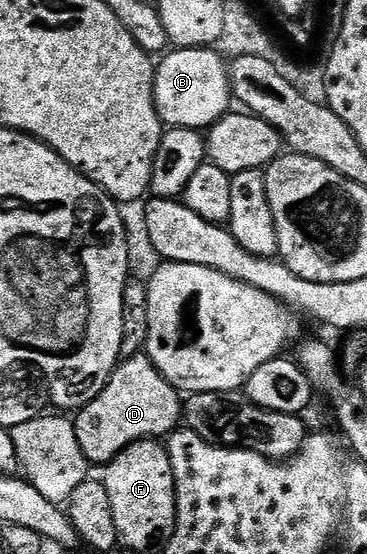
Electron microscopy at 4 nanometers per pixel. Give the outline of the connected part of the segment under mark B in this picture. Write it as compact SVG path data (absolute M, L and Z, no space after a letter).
M213 46L170 49L157 60L154 104L167 128L183 127L197 132L209 129L231 110L230 101L230 68L223 53Z

